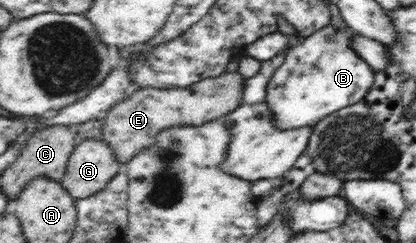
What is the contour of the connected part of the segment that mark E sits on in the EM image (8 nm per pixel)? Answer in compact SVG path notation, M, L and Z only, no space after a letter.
M235 71L200 80L185 88L139 87L131 96L119 101L102 116L100 140L111 147L121 164L125 164L136 154L153 146L157 134L165 128L201 126L235 110L243 104L244 80L244 76Z

